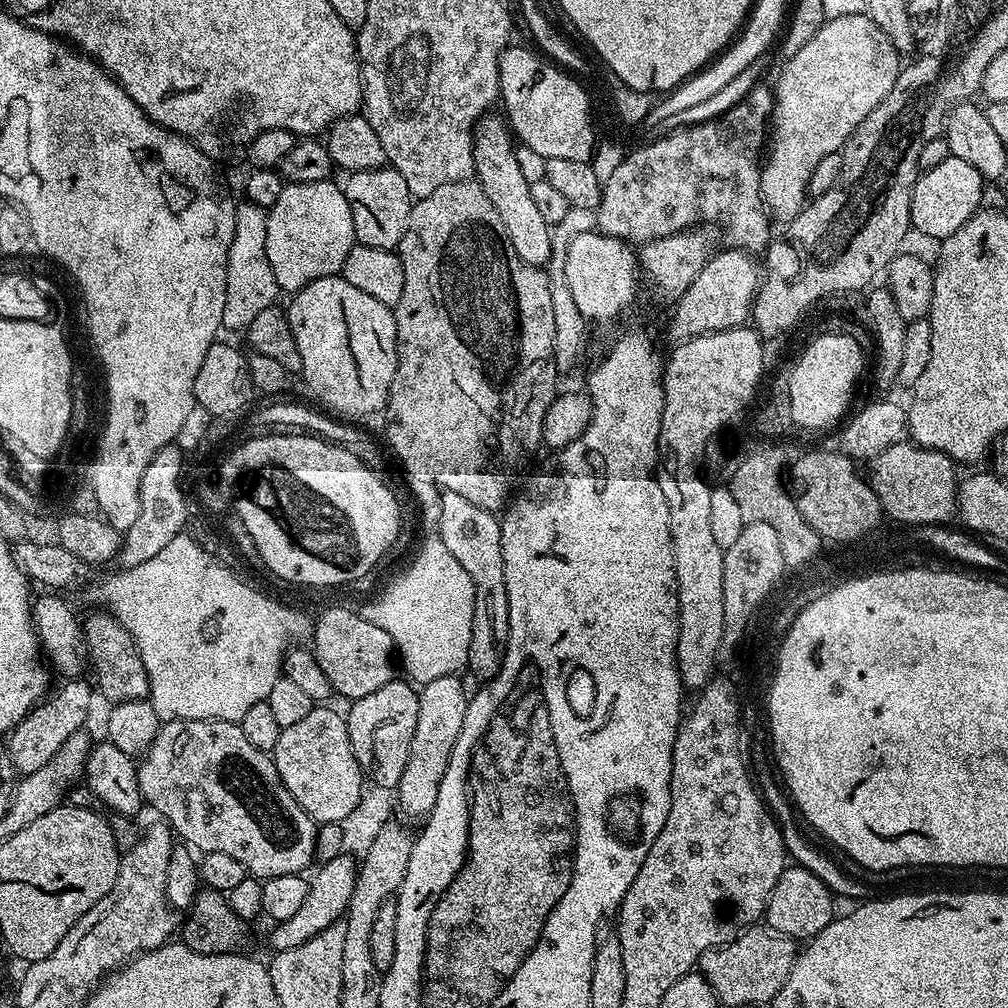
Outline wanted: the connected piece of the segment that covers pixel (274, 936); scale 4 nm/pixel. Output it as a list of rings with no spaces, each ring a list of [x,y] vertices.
[[[345,854],[338,858],[330,858],[330,862],[320,864],[317,867],[316,877],[311,877],[308,885],[308,893],[302,902],[302,906],[290,918],[279,921],[276,928],[268,936],[268,944],[273,953],[282,950],[294,950],[294,946],[302,946],[302,942],[310,942],[314,934],[320,934],[326,930],[326,926],[337,923],[347,913],[350,906],[350,898],[354,894],[354,882],[358,871],[357,861]]]

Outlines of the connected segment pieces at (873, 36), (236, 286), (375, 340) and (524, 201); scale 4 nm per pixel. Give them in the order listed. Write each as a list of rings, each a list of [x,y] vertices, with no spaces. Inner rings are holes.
[[[850,14],[825,20],[822,30],[818,30],[818,34],[798,50],[798,54],[783,62],[784,69],[774,83],[770,147],[766,152],[766,163],[760,169],[760,192],[769,213],[777,221],[787,222],[800,213],[809,199],[808,183],[810,174],[814,174],[814,166],[818,166],[826,154],[841,151],[852,137],[853,130],[878,107],[886,94],[890,94],[902,67],[902,56],[867,14]]]
[[[240,202],[236,206],[236,217],[234,218],[234,242],[230,242],[230,254],[226,266],[226,306],[222,310],[222,325],[232,332],[247,330],[250,322],[262,310],[273,307],[277,303],[276,296],[281,295],[278,282],[274,282],[274,270],[270,270],[270,258],[266,258],[266,222],[268,221],[267,211],[259,208],[251,202]]]
[[[343,275],[318,278],[301,292],[295,293],[286,304],[290,330],[298,342],[298,358],[302,358],[300,372],[308,388],[328,408],[344,416],[368,416],[385,407],[388,391],[394,382],[396,369],[396,313],[389,305],[370,298],[362,290],[350,286]]]
[[[485,114],[476,126],[474,179],[482,186],[486,198],[490,198],[494,210],[498,210],[498,218],[502,218],[502,226],[506,226],[506,238],[510,238],[514,254],[527,264],[547,265],[552,259],[552,229],[537,209],[530,195],[530,184],[518,166],[518,144],[507,119],[503,115],[492,115]]]

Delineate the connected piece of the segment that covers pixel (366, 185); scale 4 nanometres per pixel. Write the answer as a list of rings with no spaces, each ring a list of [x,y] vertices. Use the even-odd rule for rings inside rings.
[[[385,166],[351,173],[347,179],[343,181],[342,187],[346,202],[350,202],[350,218],[354,218],[357,241],[366,246],[378,246],[382,250],[399,249],[414,203],[414,197],[402,179],[402,174],[398,174],[398,170],[391,166]]]

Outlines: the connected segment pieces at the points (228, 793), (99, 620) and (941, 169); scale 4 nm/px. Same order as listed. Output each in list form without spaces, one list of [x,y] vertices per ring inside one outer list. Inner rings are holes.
[[[170,720],[161,723],[154,742],[148,748],[147,752],[139,757],[136,773],[138,774],[140,795],[146,801],[147,807],[149,804],[160,815],[157,817],[163,823],[167,824],[183,843],[187,844],[189,848],[195,850],[197,853],[217,852],[218,854],[230,854],[230,858],[235,858],[237,862],[242,862],[244,871],[249,877],[259,878],[261,881],[269,880],[282,874],[303,873],[305,871],[303,868],[308,863],[313,863],[316,855],[316,829],[318,827],[316,821],[308,817],[306,810],[302,810],[302,806],[298,806],[298,802],[294,802],[290,790],[286,790],[286,786],[276,769],[275,759],[269,753],[258,750],[258,746],[253,746],[250,738],[246,738],[246,734],[240,729],[237,721]]]
[[[100,612],[94,613],[93,616],[85,615],[82,620],[84,644],[88,647],[91,667],[96,667],[94,684],[99,695],[101,692],[108,699],[109,705],[149,699],[150,678],[146,674],[146,666],[142,662],[142,654],[134,638],[113,616]]]
[[[949,155],[938,166],[923,169],[917,175],[916,185],[910,198],[910,218],[912,228],[935,242],[943,242],[958,226],[962,226],[980,211],[984,200],[986,179],[969,162]],[[984,200],[984,201],[983,201]]]

